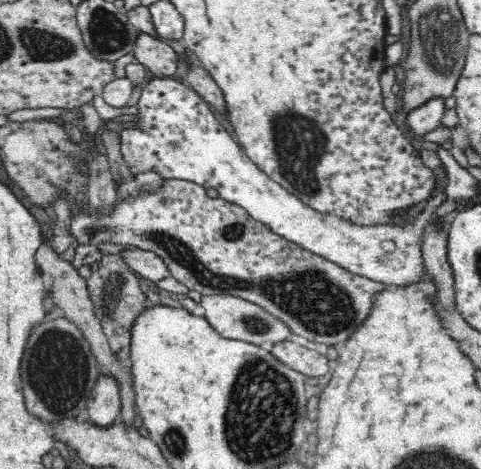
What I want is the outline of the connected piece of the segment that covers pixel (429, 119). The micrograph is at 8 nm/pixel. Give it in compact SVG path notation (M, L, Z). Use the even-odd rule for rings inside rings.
M434 98L427 101L424 105L410 110L406 117L404 117L404 124L409 132L407 137L416 136L420 138L424 134L427 134L439 126L441 126L442 115L446 111L444 105L444 98Z

